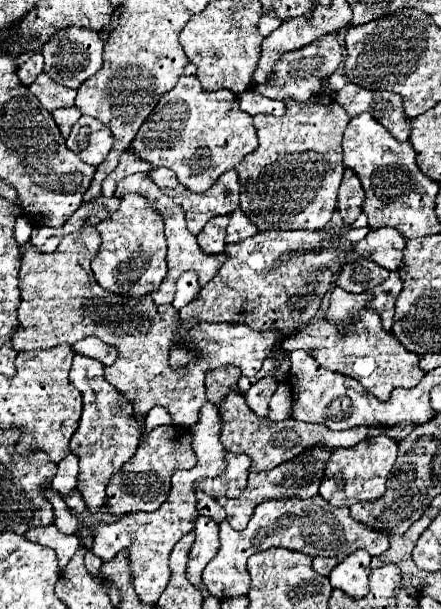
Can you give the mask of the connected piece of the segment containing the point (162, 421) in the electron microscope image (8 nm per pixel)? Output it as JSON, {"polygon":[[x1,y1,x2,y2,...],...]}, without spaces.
{"polygon":[[154,407,150,409,150,413,146,415,146,421,144,421,144,427,142,427,142,435,140,435,140,443,144,443,144,437,150,435,152,429,156,427,170,427,170,417,162,417,162,415,168,415,168,411,164,407]]}

